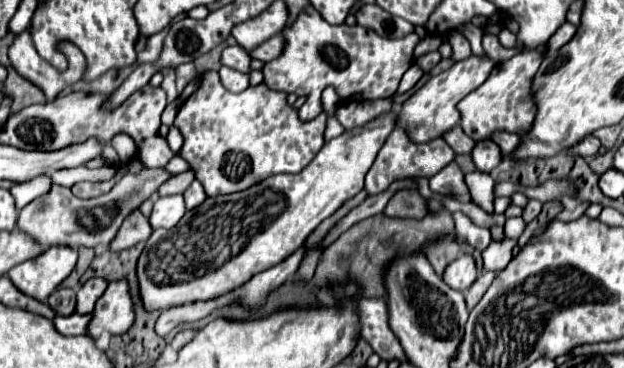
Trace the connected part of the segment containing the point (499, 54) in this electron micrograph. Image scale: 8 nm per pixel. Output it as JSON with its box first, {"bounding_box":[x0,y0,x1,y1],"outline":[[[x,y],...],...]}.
{"bounding_box":[482,33,516,63],"outline":[[[486,33],[486,35],[484,35],[482,45],[484,45],[486,55],[488,55],[494,63],[498,63],[498,61],[506,61],[506,59],[510,59],[510,57],[516,53],[514,49],[506,49],[506,47],[502,47],[500,41],[498,41],[498,37],[492,35],[492,33]]]}

